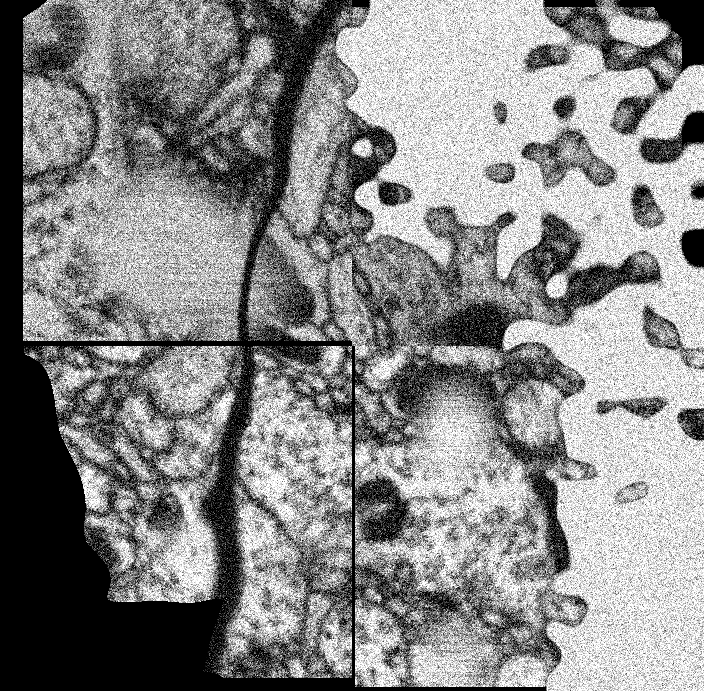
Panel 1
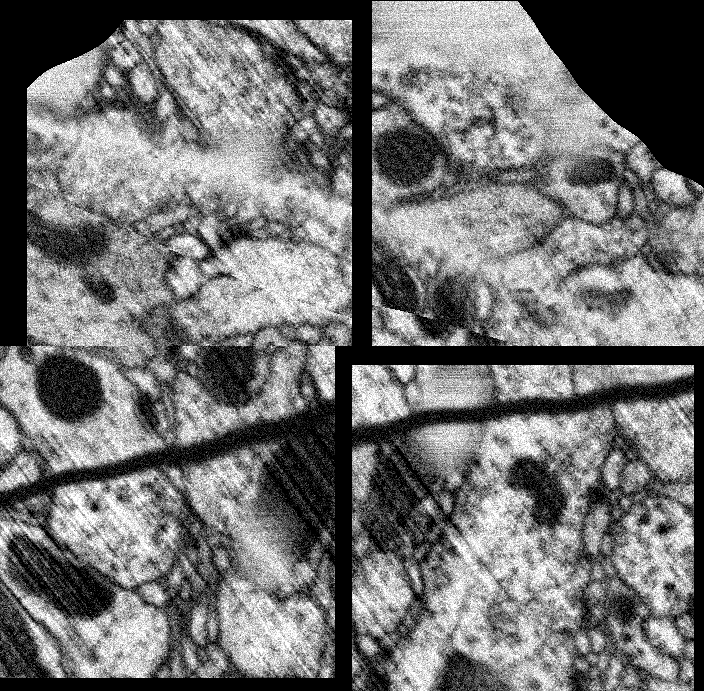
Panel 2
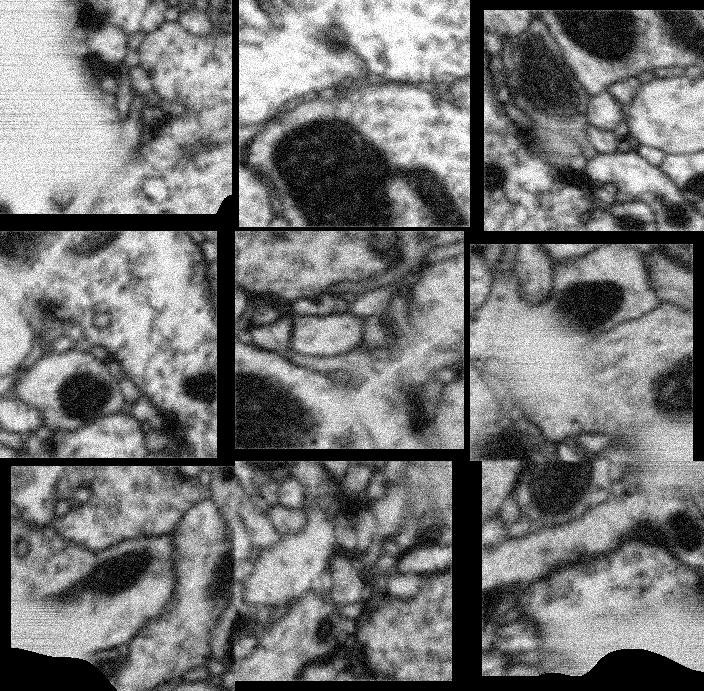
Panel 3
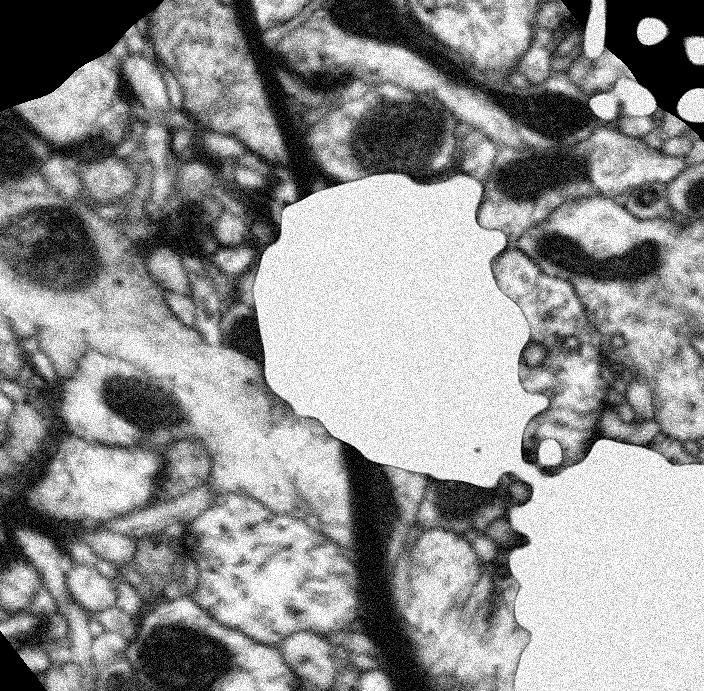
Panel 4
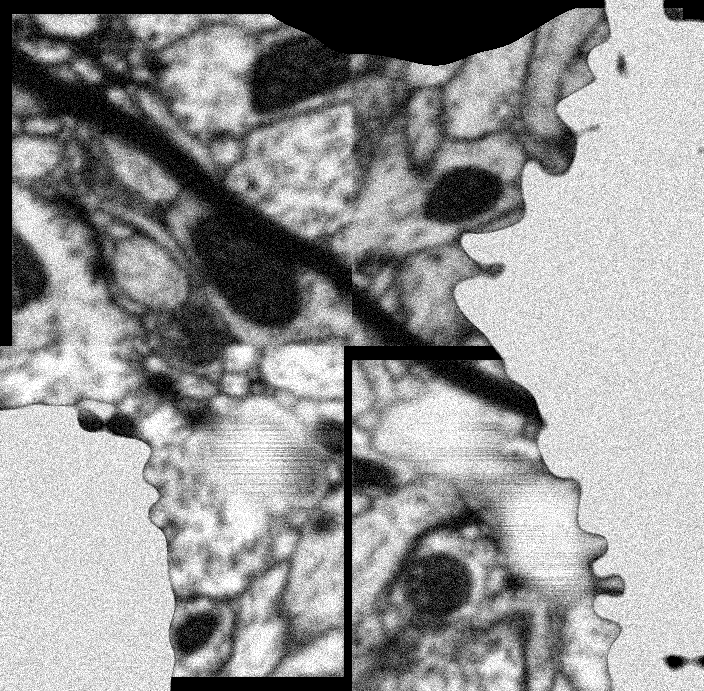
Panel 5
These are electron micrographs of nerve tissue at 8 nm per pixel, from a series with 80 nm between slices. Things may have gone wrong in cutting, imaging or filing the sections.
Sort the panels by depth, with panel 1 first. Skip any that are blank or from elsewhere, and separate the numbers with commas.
1, 2, 5, 3, 4

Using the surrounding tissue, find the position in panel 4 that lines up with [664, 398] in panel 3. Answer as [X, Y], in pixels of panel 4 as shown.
[76, 265]

